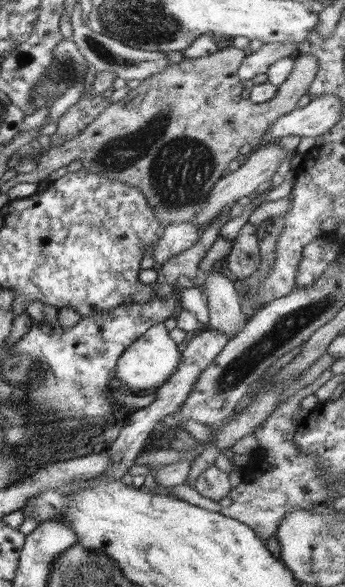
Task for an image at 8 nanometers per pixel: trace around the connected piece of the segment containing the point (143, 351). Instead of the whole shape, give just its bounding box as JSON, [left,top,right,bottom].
[116,321,182,392]

